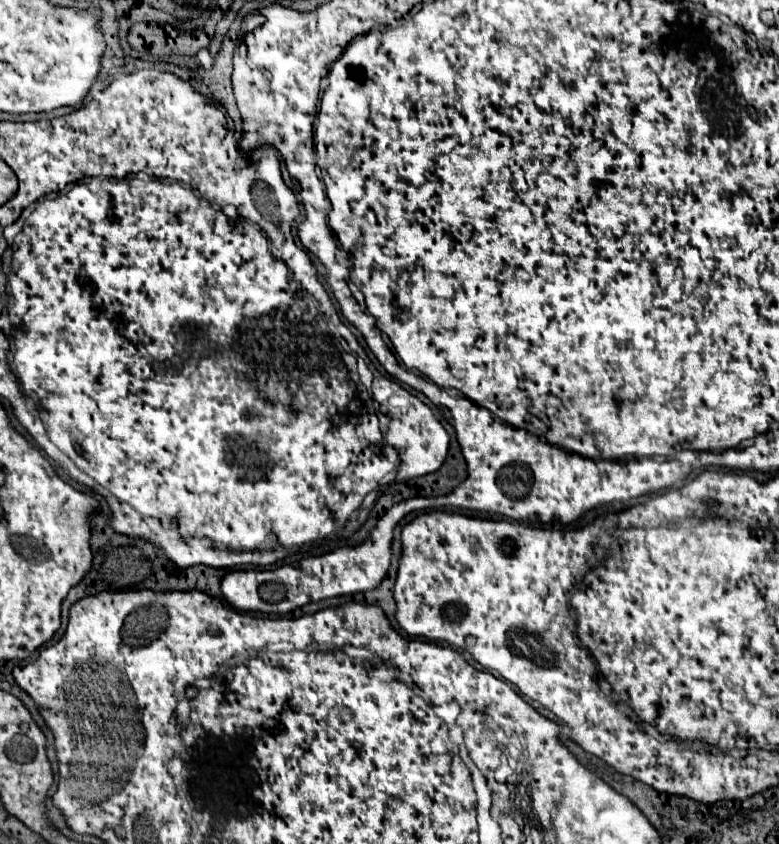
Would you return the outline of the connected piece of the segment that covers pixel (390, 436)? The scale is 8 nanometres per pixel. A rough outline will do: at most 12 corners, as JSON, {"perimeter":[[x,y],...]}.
{"perimeter":[[375,372],[373,398],[391,418],[395,481],[437,472],[449,434],[429,406]]}

